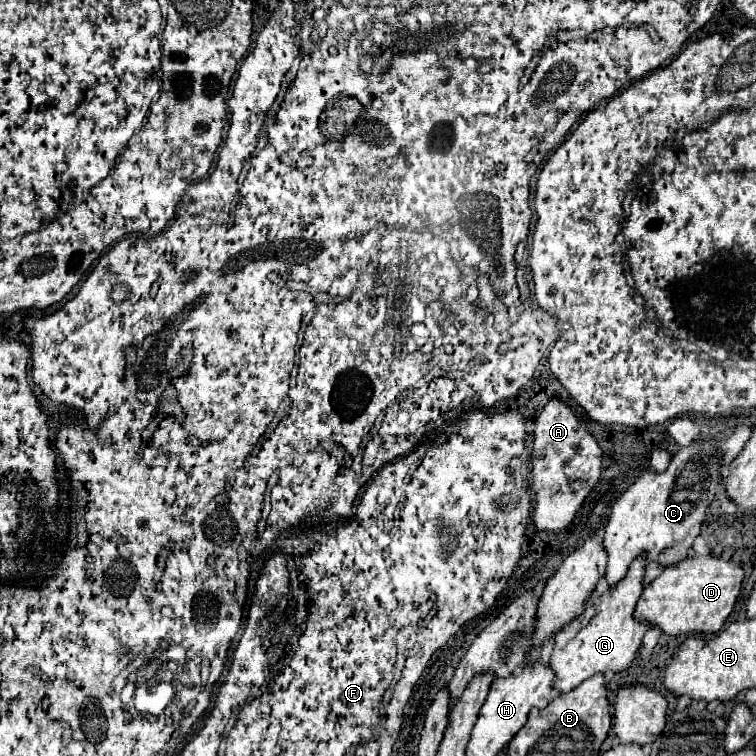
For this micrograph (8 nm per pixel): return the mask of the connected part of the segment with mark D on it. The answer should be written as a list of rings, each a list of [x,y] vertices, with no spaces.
[[[695,556],[683,560],[683,564],[675,564],[675,568],[665,568],[657,580],[653,580],[641,594],[637,606],[635,606],[635,620],[645,622],[649,626],[657,626],[667,636],[683,636],[691,632],[701,634],[715,634],[723,628],[727,616],[731,614],[735,606],[735,598],[741,590],[743,580],[743,568],[739,564],[733,564],[731,560],[715,558],[715,556]]]

